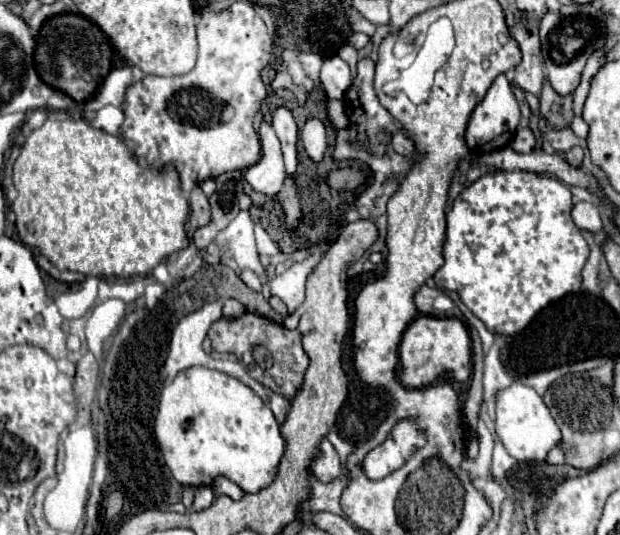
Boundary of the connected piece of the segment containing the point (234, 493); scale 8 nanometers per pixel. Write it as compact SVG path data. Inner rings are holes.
M219 476L215 482L213 482L213 492L215 492L215 496L229 496L231 500L239 500L241 496L243 496L243 490L235 484L235 482L231 482L229 478L223 478L223 476Z

